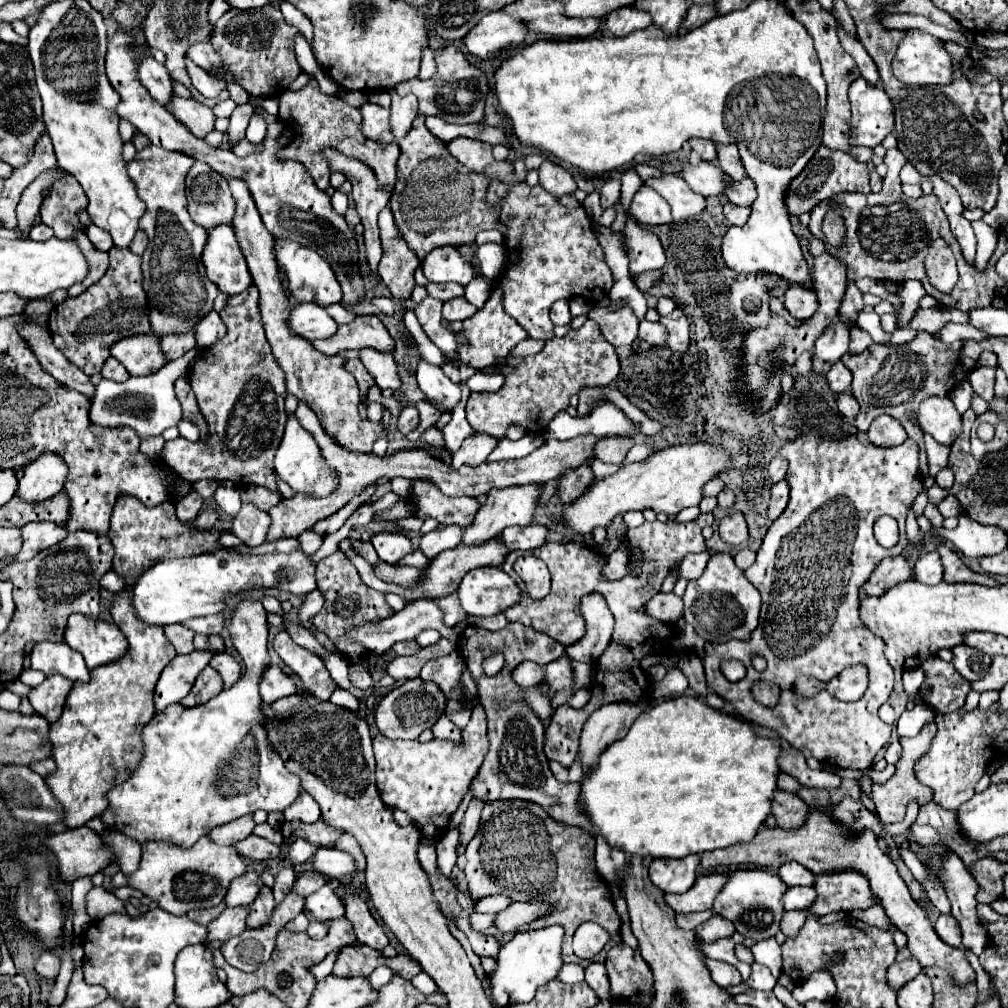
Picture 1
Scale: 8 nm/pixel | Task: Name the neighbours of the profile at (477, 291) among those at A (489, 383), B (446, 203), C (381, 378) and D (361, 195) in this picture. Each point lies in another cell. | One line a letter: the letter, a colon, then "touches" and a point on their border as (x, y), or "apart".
A: apart
B: apart
C: apart
D: apart

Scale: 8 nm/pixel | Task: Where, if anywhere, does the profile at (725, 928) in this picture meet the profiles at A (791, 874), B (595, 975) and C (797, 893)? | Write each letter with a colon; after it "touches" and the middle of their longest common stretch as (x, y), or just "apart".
A: apart
B: apart
C: apart

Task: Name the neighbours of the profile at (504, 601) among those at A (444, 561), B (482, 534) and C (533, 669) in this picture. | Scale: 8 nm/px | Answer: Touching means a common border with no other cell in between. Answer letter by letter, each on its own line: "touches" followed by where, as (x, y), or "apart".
A: touches (474, 569)
B: apart
C: apart

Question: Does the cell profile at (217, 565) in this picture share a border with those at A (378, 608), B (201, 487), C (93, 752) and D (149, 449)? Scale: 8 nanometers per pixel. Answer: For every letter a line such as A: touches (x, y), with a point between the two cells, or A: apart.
A: touches (315, 576)
B: apart
C: touches (135, 611)
D: apart

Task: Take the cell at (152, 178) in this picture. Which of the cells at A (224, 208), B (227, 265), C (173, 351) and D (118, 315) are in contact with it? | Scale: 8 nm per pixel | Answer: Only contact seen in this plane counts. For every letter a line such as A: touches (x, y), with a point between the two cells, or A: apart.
A: touches (187, 201)
B: touches (203, 265)
C: touches (176, 334)
D: touches (145, 294)

